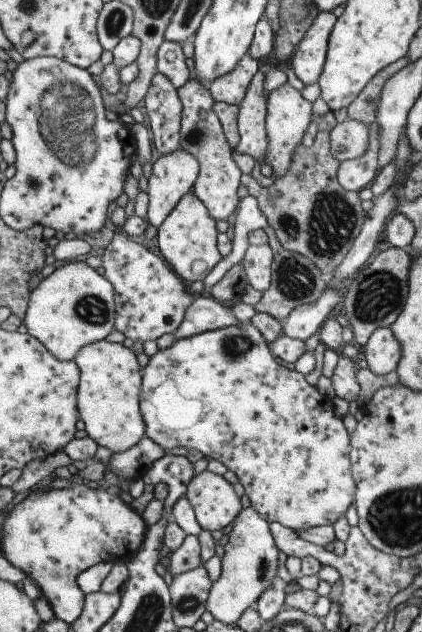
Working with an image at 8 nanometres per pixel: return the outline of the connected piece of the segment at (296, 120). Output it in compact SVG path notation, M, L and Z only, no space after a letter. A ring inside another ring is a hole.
M289 83L281 85L269 94L266 102L265 123L269 147L265 161L271 165L275 177L281 178L287 173L287 169L291 165L291 155L297 149L297 145L302 144L303 135L305 135L307 127L311 124L311 115L312 103L306 101L301 93Z

